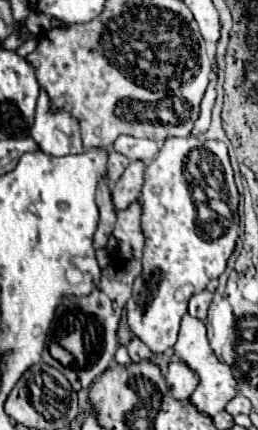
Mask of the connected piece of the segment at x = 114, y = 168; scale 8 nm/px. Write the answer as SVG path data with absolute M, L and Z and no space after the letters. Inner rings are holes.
M111 152L109 154L109 182L117 182L119 180L119 176L123 174L123 170L127 168L127 164L129 164L129 160L123 156L123 154L119 154L119 152Z

